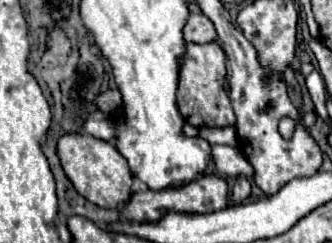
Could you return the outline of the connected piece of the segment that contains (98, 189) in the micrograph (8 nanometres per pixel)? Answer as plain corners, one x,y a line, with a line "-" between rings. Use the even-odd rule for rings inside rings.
64,134
62,138
58,138
56,152
68,180
86,200
102,208
120,208
130,198
130,186
134,178
130,176
130,168
126,168
126,158
114,148
114,144
86,134

